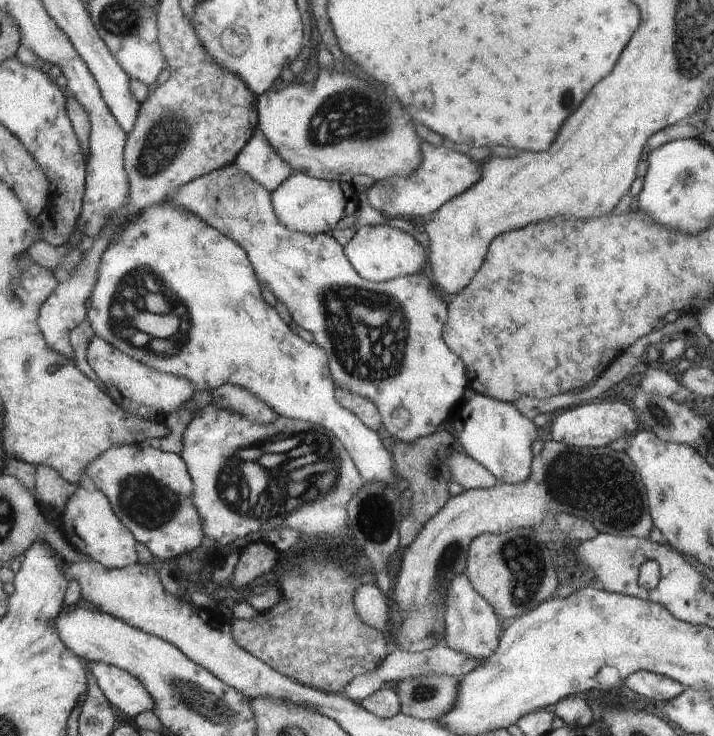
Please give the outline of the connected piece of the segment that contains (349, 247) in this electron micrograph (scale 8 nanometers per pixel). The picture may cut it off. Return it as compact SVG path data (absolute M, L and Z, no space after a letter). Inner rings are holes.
M390 225L361 226L352 240L343 246L344 254L352 268L362 277L383 283L398 277L418 275L427 271L427 252L414 237Z

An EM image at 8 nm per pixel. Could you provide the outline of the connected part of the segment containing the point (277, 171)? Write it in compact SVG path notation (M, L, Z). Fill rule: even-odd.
M258 130L238 153L233 164L268 192L274 192L292 174L289 164L280 158L264 138L263 132Z

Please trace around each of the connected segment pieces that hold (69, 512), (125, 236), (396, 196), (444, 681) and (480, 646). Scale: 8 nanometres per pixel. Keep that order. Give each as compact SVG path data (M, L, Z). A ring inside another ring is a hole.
M89 485L78 487L68 498L64 516L59 520L68 543L104 568L122 569L138 563L135 539L130 530L120 523L101 490Z
M164 200L164 202L159 203L158 205L152 205L148 209L145 209L144 212L140 212L135 221L131 221L121 233L112 238L112 242L110 242L108 248L101 254L97 270L97 281L89 296L91 308L87 312L86 319L90 322L90 326L93 328L97 337L102 338L102 340L105 340L108 344L117 348L121 353L132 357L134 360L137 360L142 364L148 365L148 368L154 368L154 370L157 370L162 374L185 378L193 384L195 390L204 390L204 392L206 392L206 390L214 391L219 386L225 385L226 383L236 385L237 387L244 388L244 390L251 392L254 396L257 396L278 416L283 416L295 421L304 421L306 423L325 428L326 431L334 435L344 445L345 450L348 451L350 458L356 465L356 468L361 474L364 482L383 483L388 487L392 487L396 483L393 458L391 457L390 452L388 452L382 445L377 432L374 432L371 428L364 426L357 416L354 416L352 412L342 408L342 406L338 404L335 397L335 384L331 378L328 357L324 352L324 349L316 346L314 343L305 342L297 334L294 334L290 327L284 323L280 315L278 315L276 309L269 306L269 304L264 301L260 286L261 284L256 278L256 273L254 272L252 263L249 261L247 254L241 246L238 246L238 244L236 244L233 240L230 240L227 236L224 236L221 232L218 232L209 224L198 219L197 216L185 211L182 207L172 205L171 200ZM186 310L190 312L190 332L188 332L188 338L186 338L185 342L182 340L183 335L181 335L181 333L179 334L177 332L174 334L178 326L176 326L176 318L174 318L172 314L178 316L180 319L185 318L180 316L186 313ZM152 344L159 344L158 352L156 352L156 350L148 350L148 348L144 348L144 346L150 346L150 348L152 348Z
M421 140L420 150L421 163L415 171L403 177L393 176L376 181L367 189L368 202L372 208L392 218L422 218L431 215L444 203L467 191L480 178L480 163L466 156L464 149L450 149L443 145L439 147Z
M420 674L398 682L401 712L420 720L438 720L458 698L456 676L448 674Z
M465 573L454 576L446 590L445 638L443 643L452 650L458 650L470 658L486 660L496 652L501 636L497 614L491 604L488 604L476 590Z

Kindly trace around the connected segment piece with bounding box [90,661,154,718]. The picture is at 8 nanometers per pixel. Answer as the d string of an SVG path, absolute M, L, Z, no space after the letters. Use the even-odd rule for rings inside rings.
M94 661L90 664L90 674L98 682L104 697L120 712L135 718L142 712L154 710L152 696L132 674L102 662Z

